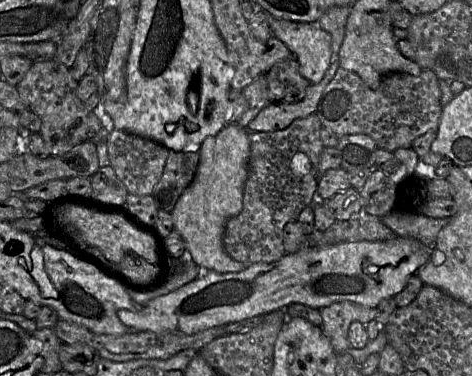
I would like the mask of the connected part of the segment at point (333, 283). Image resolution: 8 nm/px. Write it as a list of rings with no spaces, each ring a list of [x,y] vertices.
[[[404,237],[388,241],[359,240],[320,247],[304,246],[294,254],[285,254],[271,263],[250,264],[239,272],[203,271],[194,281],[152,299],[138,310],[120,310],[119,319],[131,331],[194,334],[264,316],[294,303],[316,309],[340,301],[377,307],[382,300],[401,292],[408,279],[428,262],[430,255],[431,246]]]

